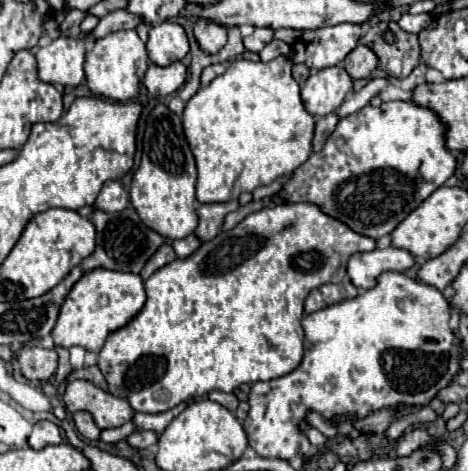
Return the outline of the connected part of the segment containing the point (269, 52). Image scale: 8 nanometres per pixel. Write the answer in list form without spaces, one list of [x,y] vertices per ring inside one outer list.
[[[273,39],[269,45],[265,45],[265,49],[259,53],[261,61],[271,61],[279,55],[287,55],[289,53],[289,45],[285,41],[279,41],[279,39]]]

